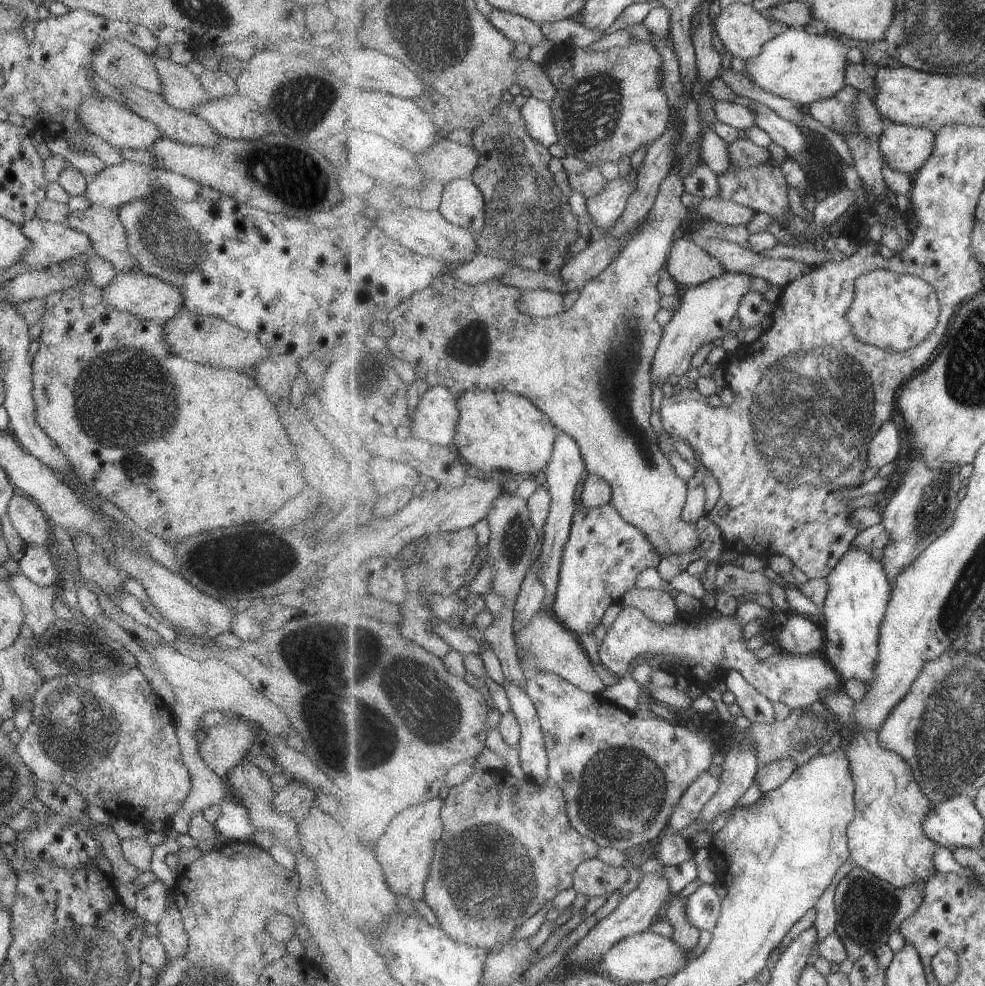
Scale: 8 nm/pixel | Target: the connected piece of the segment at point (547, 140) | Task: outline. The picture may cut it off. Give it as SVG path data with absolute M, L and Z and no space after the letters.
M531 96L522 106L521 111L526 118L529 132L531 136L535 137L535 140L542 142L543 146L547 148L559 143L559 135L557 128L555 128L553 104Z

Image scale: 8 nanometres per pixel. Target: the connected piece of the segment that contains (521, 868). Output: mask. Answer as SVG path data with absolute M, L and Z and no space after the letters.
M490 770L476 771L471 778L468 778L463 784L450 788L449 794L445 799L442 817L444 820L444 831L441 842L435 846L435 856L433 864L431 864L431 874L427 879L426 893L424 901L428 907L434 912L441 926L446 929L447 934L460 943L470 944L491 950L496 945L505 944L511 940L513 933L518 929L525 920L529 920L537 911L541 910L545 904L549 904L563 890L570 889L574 886L574 874L583 862L599 857L601 847L595 840L587 835L581 834L571 824L569 814L567 812L566 796L557 784L549 783L541 786L538 782L528 778L515 778L511 776L507 770Z

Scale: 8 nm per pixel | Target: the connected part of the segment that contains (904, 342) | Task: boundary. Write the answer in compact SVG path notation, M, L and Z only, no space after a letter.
M877 269L856 281L855 300L847 312L853 332L861 342L889 352L907 352L937 328L941 304L927 280L897 270Z

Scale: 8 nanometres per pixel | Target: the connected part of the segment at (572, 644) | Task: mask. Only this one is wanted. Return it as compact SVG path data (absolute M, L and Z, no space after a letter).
M540 608L539 612L533 616L533 620L529 622L529 626L516 631L514 636L521 666L523 666L526 675L531 676L536 672L556 674L572 682L581 690L586 690L589 694L601 695L601 692L607 687L605 682L601 680L601 676L595 672L594 662L581 644L578 634L567 630L556 619L552 611Z

